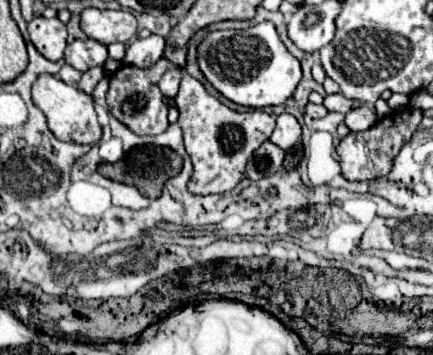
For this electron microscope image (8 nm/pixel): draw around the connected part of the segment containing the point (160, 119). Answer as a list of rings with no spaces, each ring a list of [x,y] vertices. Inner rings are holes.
[[[163,57],[153,67],[135,69],[133,65],[121,65],[111,75],[109,91],[107,91],[109,113],[137,135],[157,135],[169,127],[169,121],[167,121],[169,107],[163,99],[163,93],[157,87],[161,75],[167,71],[167,65],[169,65],[169,61]]]

